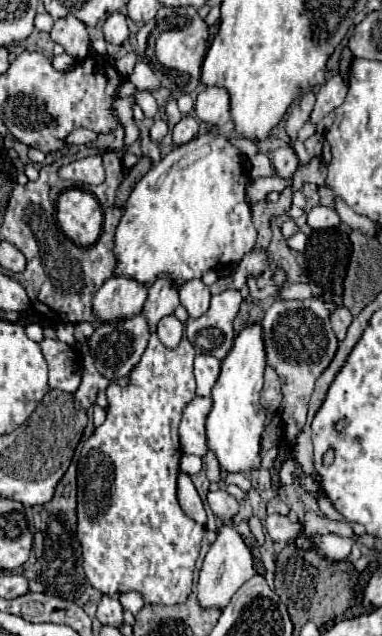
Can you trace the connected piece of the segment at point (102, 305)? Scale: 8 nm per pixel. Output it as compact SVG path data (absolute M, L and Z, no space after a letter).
M112 275L94 295L94 311L98 323L116 321L122 317L132 317L142 311L148 297L148 285L136 279Z

